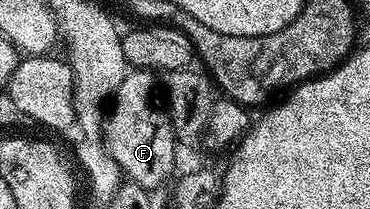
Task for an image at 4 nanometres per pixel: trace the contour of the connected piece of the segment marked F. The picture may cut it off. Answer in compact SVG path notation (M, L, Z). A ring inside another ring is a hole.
M147 69L129 71L124 76L122 87L116 92L110 105L110 112L102 125L102 140L110 156L118 163L121 174L131 184L149 191L155 191L159 185L164 185L171 179L172 172L176 169L176 153L178 154L178 144L169 114L152 102L152 77L153 74Z

